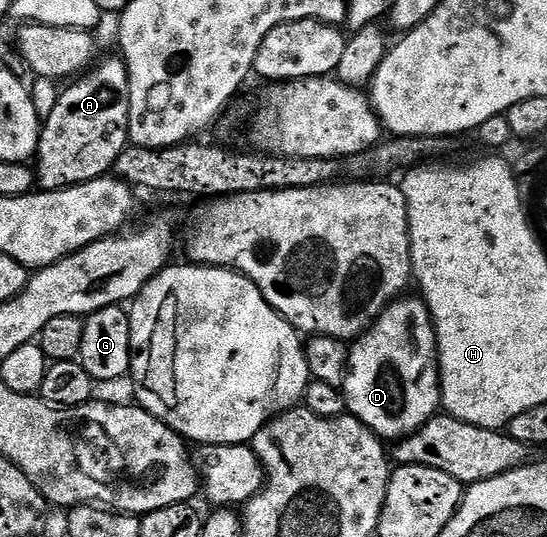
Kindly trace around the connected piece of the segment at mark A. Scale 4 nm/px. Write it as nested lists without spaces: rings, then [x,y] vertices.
[[[115,55],[84,72],[71,87],[65,88],[48,115],[44,116],[35,156],[35,183],[43,191],[58,191],[106,176],[113,168],[119,153],[129,145],[130,85],[129,71],[124,60]]]

